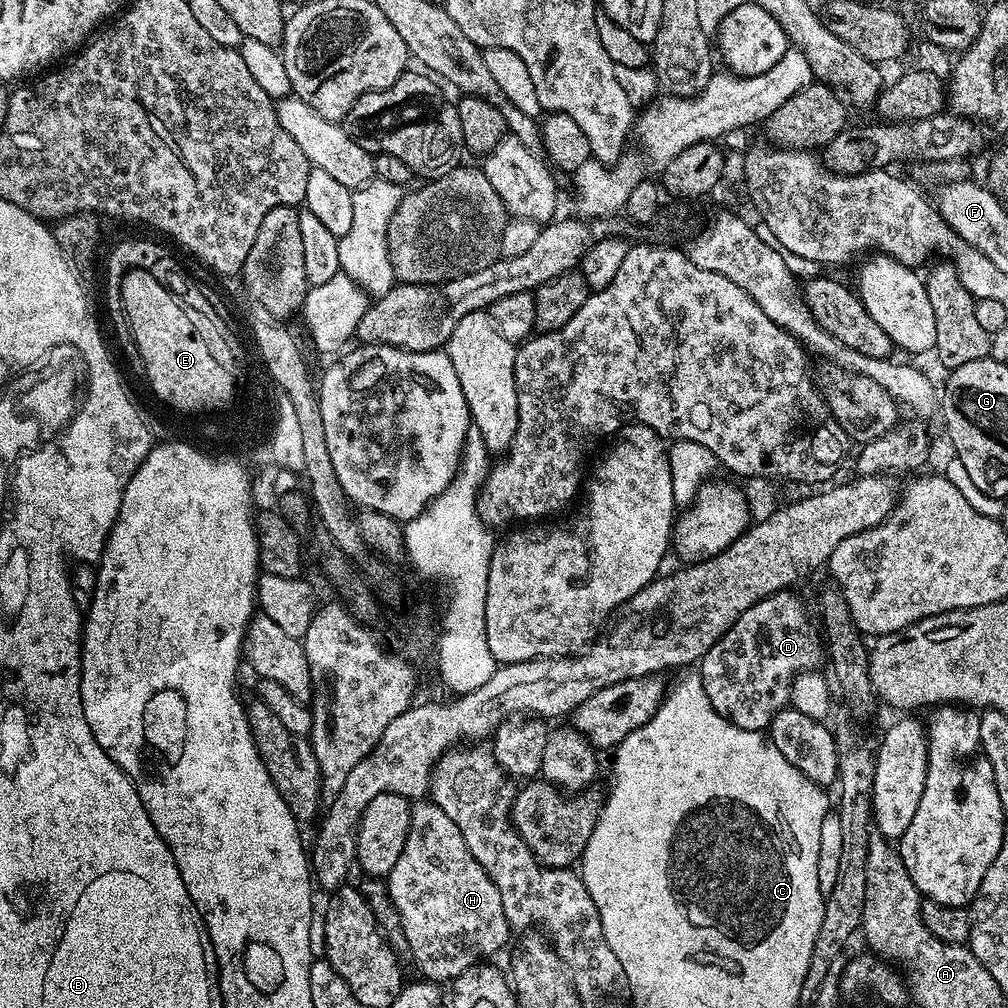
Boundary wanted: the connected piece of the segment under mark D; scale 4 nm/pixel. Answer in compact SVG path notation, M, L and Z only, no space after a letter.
M792 590L775 592L750 606L750 610L741 614L734 626L730 626L728 633L714 642L714 646L710 646L708 653L698 662L700 688L706 690L708 704L714 706L717 714L723 720L730 721L734 728L764 732L771 725L772 719L789 707L793 680L801 672L819 669L820 659L825 659L821 637L808 621L808 608L794 593Z

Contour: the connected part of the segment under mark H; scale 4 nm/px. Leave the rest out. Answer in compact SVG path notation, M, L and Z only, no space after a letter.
M424 798L413 803L412 825L410 834L406 838L406 846L402 846L402 855L398 858L398 862L394 862L394 870L390 870L386 883L394 906L398 906L398 914L402 914L402 930L406 930L406 942L410 942L412 960L420 967L419 975L423 979L433 982L441 982L440 980L451 982L461 976L467 968L473 968L475 964L481 963L485 958L492 958L492 955L508 940L510 929L506 922L506 914L502 910L502 894L498 894L498 886L494 886L494 882L490 882L486 870L482 870L482 866L478 866L474 854L470 854L470 850L458 830L458 826L454 826L454 822L450 822L450 818L446 818L446 810L442 810L438 805L432 803L431 799Z

